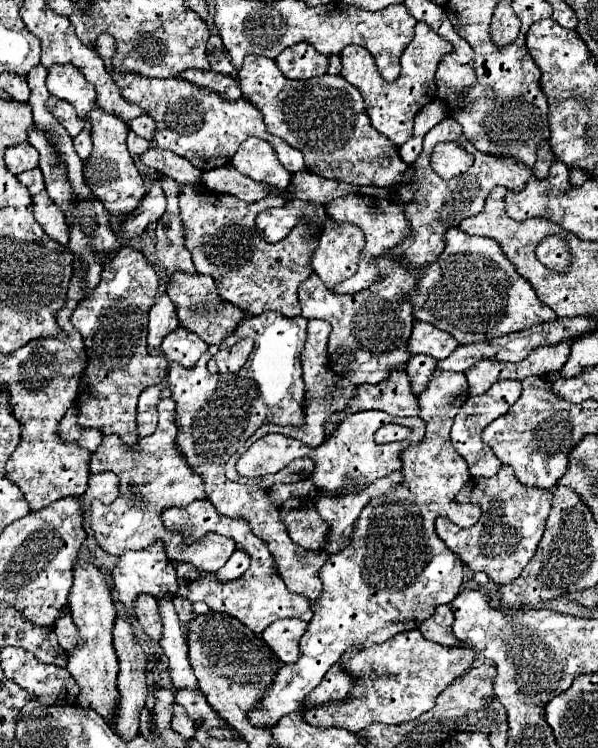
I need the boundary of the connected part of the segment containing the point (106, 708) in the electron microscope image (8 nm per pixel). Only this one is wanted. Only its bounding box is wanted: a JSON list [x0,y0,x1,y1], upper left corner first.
[67,562,117,722]

